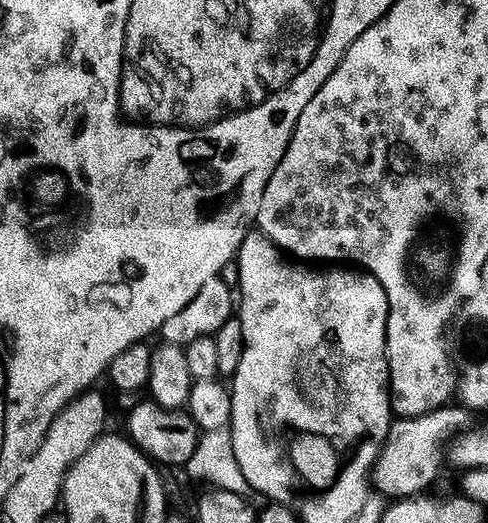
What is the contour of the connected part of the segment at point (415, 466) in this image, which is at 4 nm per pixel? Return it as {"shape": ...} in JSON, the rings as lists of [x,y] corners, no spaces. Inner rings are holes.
{"shape":[[[447,404],[437,406],[427,414],[415,418],[395,417],[390,423],[390,431],[386,433],[378,459],[374,461],[373,489],[390,500],[408,498],[429,491],[429,486],[433,484],[434,477],[442,466],[442,458],[444,462],[444,451],[448,443],[471,425],[470,414],[471,411],[461,404]]]}

